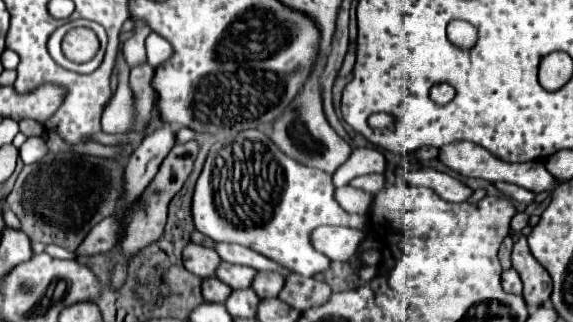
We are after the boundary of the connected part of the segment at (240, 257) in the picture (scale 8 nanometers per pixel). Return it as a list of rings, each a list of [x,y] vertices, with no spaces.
[[[217,243],[217,253],[223,261],[227,263],[237,263],[237,265],[247,265],[247,267],[253,267],[257,271],[273,271],[273,273],[279,273],[283,277],[287,277],[291,271],[281,267],[279,263],[263,257],[261,253],[257,251],[251,251],[243,245],[231,245],[231,243]]]

